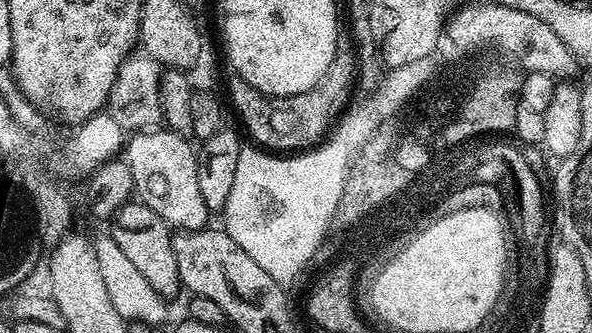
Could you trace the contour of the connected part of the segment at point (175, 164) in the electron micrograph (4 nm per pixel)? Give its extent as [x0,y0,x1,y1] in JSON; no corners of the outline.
[125,127,209,231]

